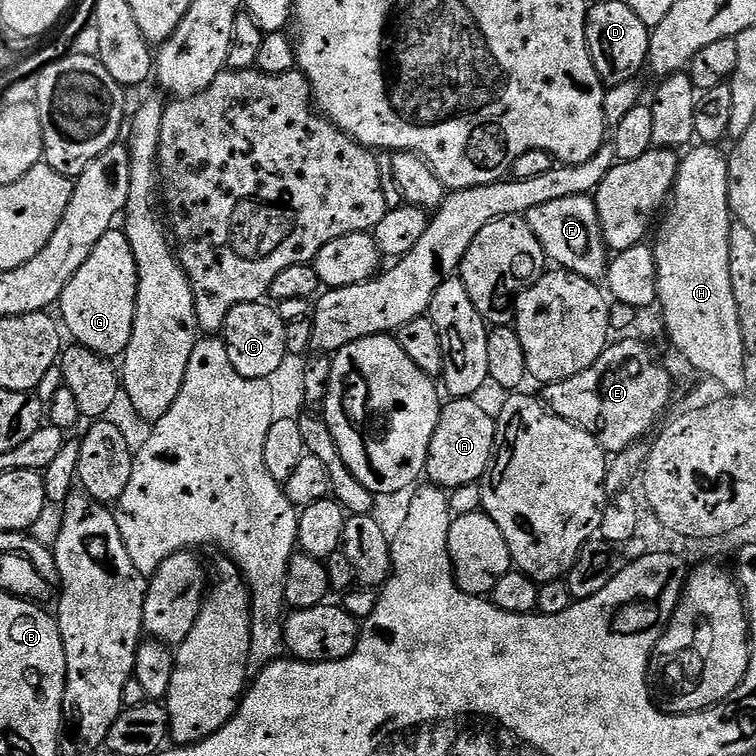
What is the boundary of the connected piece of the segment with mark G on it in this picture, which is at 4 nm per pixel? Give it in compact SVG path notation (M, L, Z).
M111 230L99 239L90 258L82 263L74 278L62 290L58 316L67 335L69 332L79 347L94 350L100 356L120 358L134 330L137 298L138 262L134 262L134 250L130 250L128 234L123 230Z

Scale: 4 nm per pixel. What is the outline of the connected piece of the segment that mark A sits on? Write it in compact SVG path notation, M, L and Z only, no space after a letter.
M469 398L466 400L453 400L449 399L447 403L443 405L440 409L440 417L438 418L438 426L434 430L434 438L430 442L430 450L428 451L428 467L426 469L426 476L435 487L442 488L445 490L451 490L457 488L458 486L466 486L467 484L475 484L477 482L483 481L484 477L487 476L489 468L492 467L492 457L496 451L496 421L494 419L493 413L488 413L482 405L479 404L479 399Z

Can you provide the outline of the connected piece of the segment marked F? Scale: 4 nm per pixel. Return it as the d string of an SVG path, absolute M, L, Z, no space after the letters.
M591 195L574 198L558 198L558 202L546 202L526 213L534 238L542 242L545 257L561 269L576 272L593 282L605 279L610 253L600 233L600 219L596 213L596 202Z

